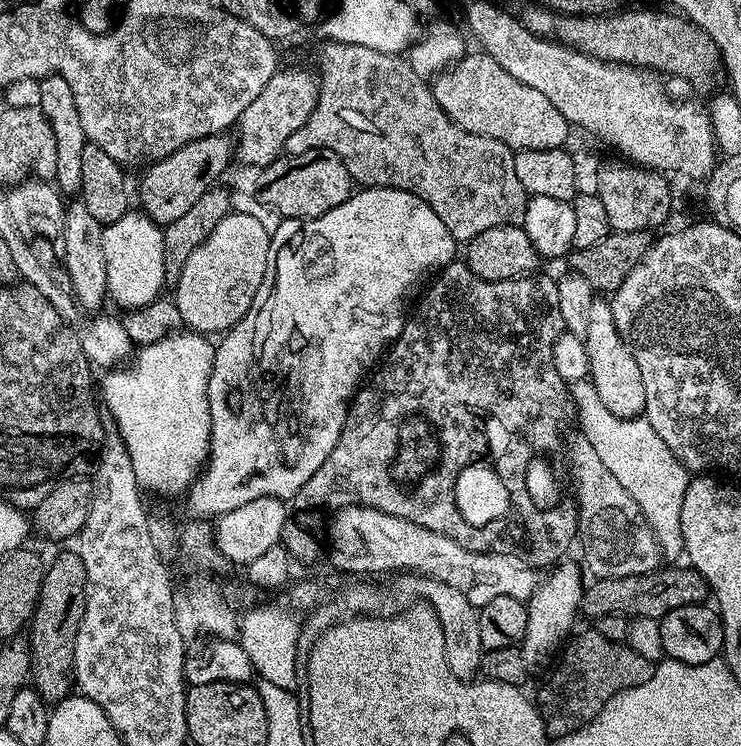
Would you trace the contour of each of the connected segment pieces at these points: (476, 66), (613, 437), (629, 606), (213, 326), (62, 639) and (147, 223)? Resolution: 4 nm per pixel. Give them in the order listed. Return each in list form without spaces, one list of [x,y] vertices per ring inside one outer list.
[[[476,50],[473,56],[472,53],[466,54],[457,64],[439,73],[430,87],[438,106],[442,106],[459,128],[494,138],[513,150],[562,148],[570,136],[568,120],[556,109],[554,102],[546,98],[546,94],[502,70],[502,66],[483,51]]]
[[[591,379],[574,381],[570,384],[570,400],[580,414],[579,431],[594,446],[602,466],[622,482],[622,490],[638,502],[646,522],[656,535],[656,544],[665,557],[681,555],[684,552],[682,538],[682,498],[686,490],[690,473],[682,461],[672,454],[670,446],[658,438],[658,430],[650,426],[647,418],[627,420],[618,418],[602,406],[602,398],[594,390]]]
[[[661,567],[654,572],[627,576],[626,578],[596,578],[587,585],[580,602],[579,611],[589,618],[598,616],[626,616],[654,618],[659,620],[670,610],[687,604],[703,604],[709,599],[708,581],[702,578],[697,568]]]
[[[233,210],[186,258],[182,274],[174,282],[174,299],[180,319],[196,334],[223,334],[252,308],[258,290],[270,271],[270,228],[248,212]]]
[[[79,551],[60,552],[44,569],[44,581],[36,611],[30,621],[30,647],[32,649],[31,687],[44,699],[45,704],[55,706],[73,695],[76,682],[74,666],[74,642],[78,626],[86,614],[86,566],[82,566]]]
[[[130,210],[118,222],[104,228],[102,254],[106,254],[108,296],[131,310],[154,302],[161,295],[164,278],[164,228],[142,210]]]

